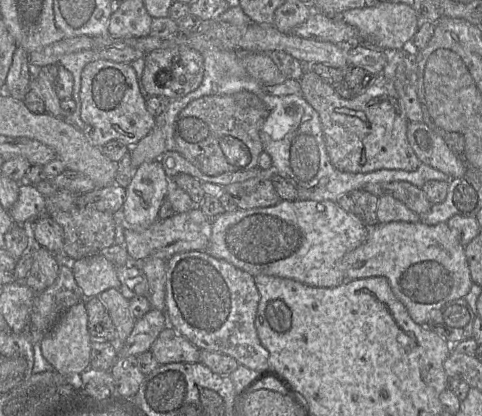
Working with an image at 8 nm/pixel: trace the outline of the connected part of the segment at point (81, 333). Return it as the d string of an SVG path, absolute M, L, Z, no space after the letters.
M85 300L70 307L58 320L52 330L41 340L43 357L54 370L65 377L77 378L90 368L92 337L88 331L88 314Z

